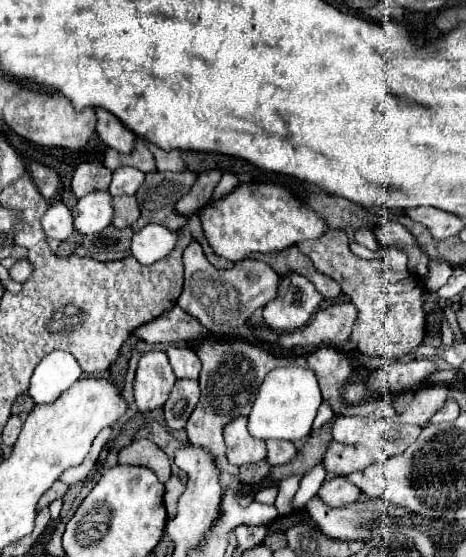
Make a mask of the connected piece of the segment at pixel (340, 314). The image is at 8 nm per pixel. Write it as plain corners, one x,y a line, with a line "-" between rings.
338,303
326,307
316,313
316,317
298,331
282,333
278,345
280,347
296,347
296,345
340,345
350,339
350,331
358,319
358,309
352,303

